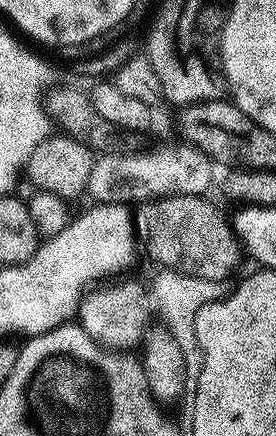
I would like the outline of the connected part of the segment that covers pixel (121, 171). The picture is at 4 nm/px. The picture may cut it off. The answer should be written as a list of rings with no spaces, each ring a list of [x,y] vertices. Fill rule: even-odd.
[[[184,141],[178,142],[179,145],[176,147],[175,144],[169,143],[166,147],[153,147],[146,155],[125,155],[126,153],[118,153],[115,155],[97,155],[93,160],[93,168],[91,169],[91,181],[89,182],[89,190],[87,192],[88,198],[93,198],[98,204],[104,205],[106,203],[124,203],[126,205],[140,205],[146,201],[154,199],[162,199],[165,195],[200,195],[204,196],[205,191],[213,183],[213,170],[215,170],[215,164],[212,159],[202,153],[198,147],[194,147],[193,144]]]

